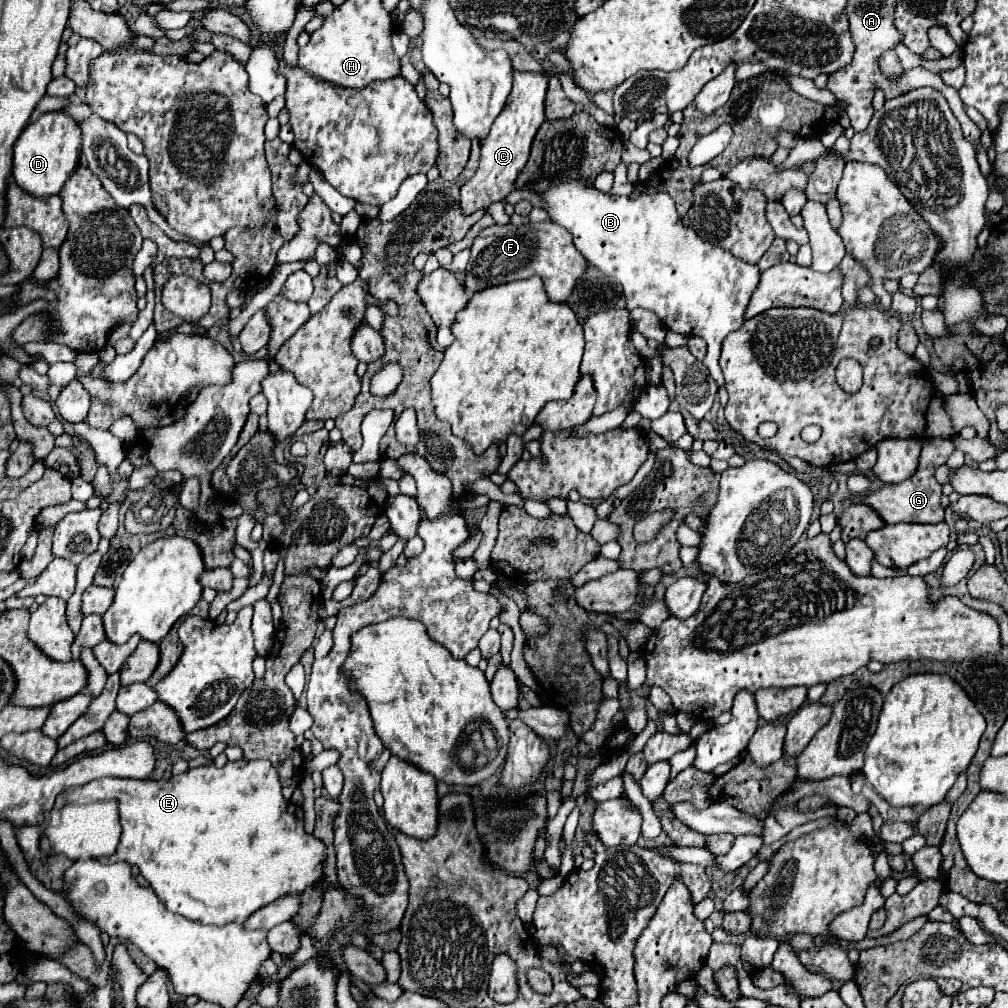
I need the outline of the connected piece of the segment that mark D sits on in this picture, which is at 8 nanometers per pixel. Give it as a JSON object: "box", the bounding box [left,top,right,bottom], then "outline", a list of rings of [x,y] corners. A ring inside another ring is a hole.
{"box":[13,111,81,197],"outline":[[[61,111],[45,113],[33,125],[25,127],[15,143],[13,157],[13,179],[15,183],[33,197],[51,197],[61,191],[69,175],[79,165],[81,153],[81,129],[73,117]]]}

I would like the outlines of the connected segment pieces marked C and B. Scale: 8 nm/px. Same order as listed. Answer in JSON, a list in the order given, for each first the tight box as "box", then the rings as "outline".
[{"box":[459,71,549,215],"outline":[[[521,71],[513,73],[511,95],[505,103],[505,109],[495,119],[489,135],[483,141],[479,167],[477,167],[473,179],[461,187],[459,205],[461,205],[463,215],[471,215],[477,209],[487,209],[491,203],[505,199],[513,191],[513,183],[529,159],[531,141],[533,141],[537,129],[541,127],[541,123],[545,121],[543,101],[545,101],[547,81],[549,79],[539,73],[521,73]]]},{"box":[541,181,759,387],"outline":[[[555,181],[551,189],[545,191],[541,197],[545,203],[545,211],[553,217],[553,221],[571,231],[575,247],[581,251],[581,255],[607,277],[613,277],[621,283],[629,311],[637,307],[653,311],[667,329],[683,335],[697,335],[707,343],[703,365],[709,369],[717,385],[723,387],[725,381],[717,363],[721,341],[731,331],[737,331],[743,325],[745,307],[759,285],[759,267],[733,257],[721,247],[711,247],[711,243],[703,241],[691,227],[683,225],[681,217],[675,211],[675,203],[667,193],[613,197],[609,193],[597,191],[595,187],[589,187],[589,183],[585,181]]]}]

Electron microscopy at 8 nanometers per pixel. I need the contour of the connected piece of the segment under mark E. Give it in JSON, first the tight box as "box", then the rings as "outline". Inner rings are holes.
{"box":[87,759,325,925],"outline":[[[239,759],[239,761],[227,761],[225,767],[215,765],[203,765],[197,769],[189,769],[181,775],[169,777],[169,779],[119,779],[119,777],[105,777],[99,781],[93,781],[87,785],[89,795],[93,799],[115,799],[119,803],[119,819],[121,819],[121,841],[117,845],[117,851],[113,857],[101,859],[103,863],[117,863],[127,861],[129,865],[137,865],[139,873],[149,881],[153,891],[159,895],[159,899],[167,905],[169,911],[179,913],[191,921],[199,921],[205,925],[225,925],[225,923],[245,923],[249,915],[253,915],[257,909],[273,903],[279,897],[285,895],[299,895],[307,889],[307,885],[317,883],[323,877],[323,859],[325,859],[325,845],[315,839],[313,835],[307,835],[303,831],[303,811],[299,805],[293,805],[281,795],[281,783],[275,767],[265,759]]]}

